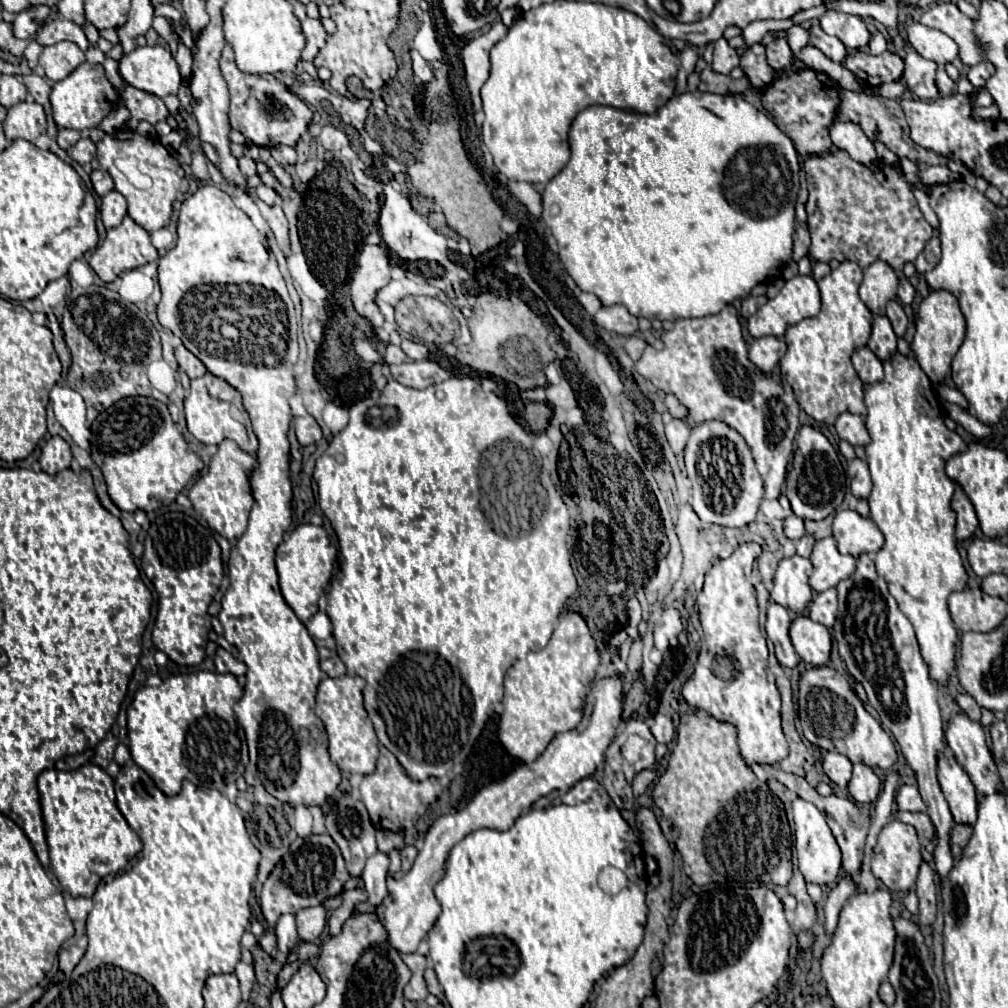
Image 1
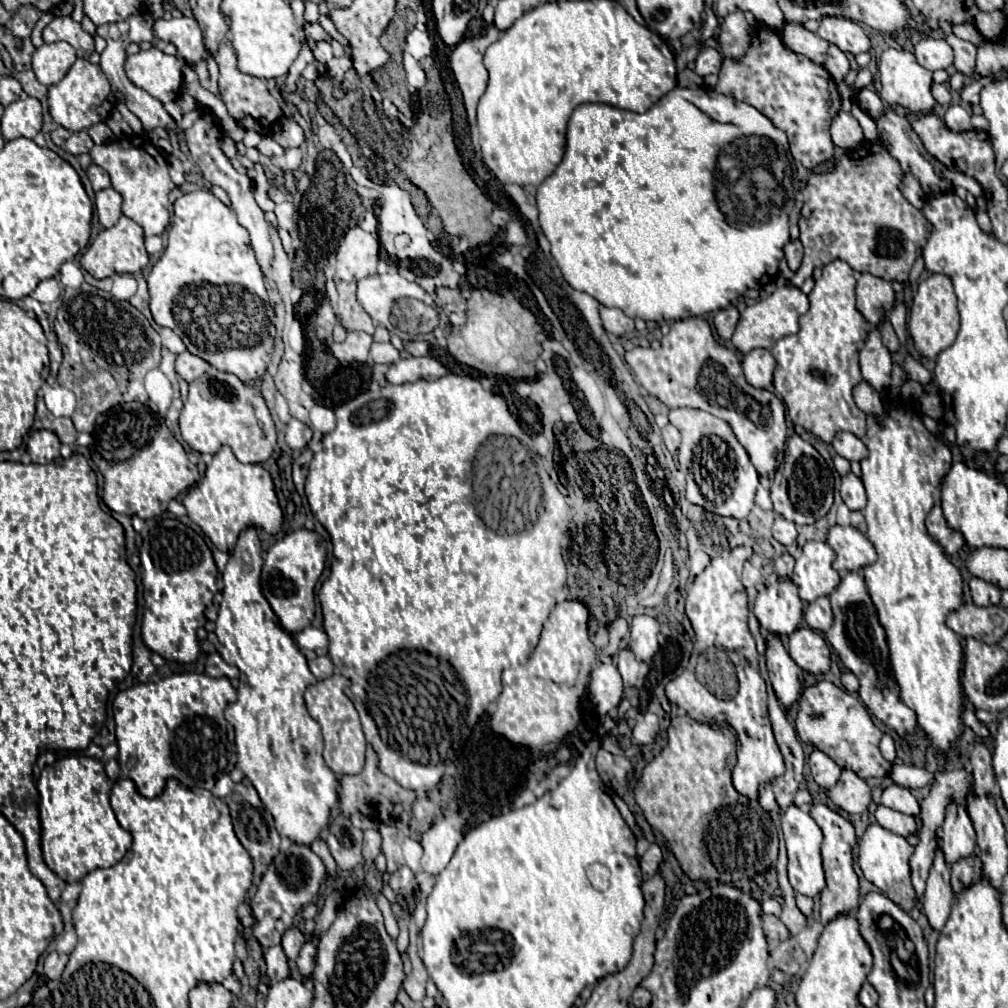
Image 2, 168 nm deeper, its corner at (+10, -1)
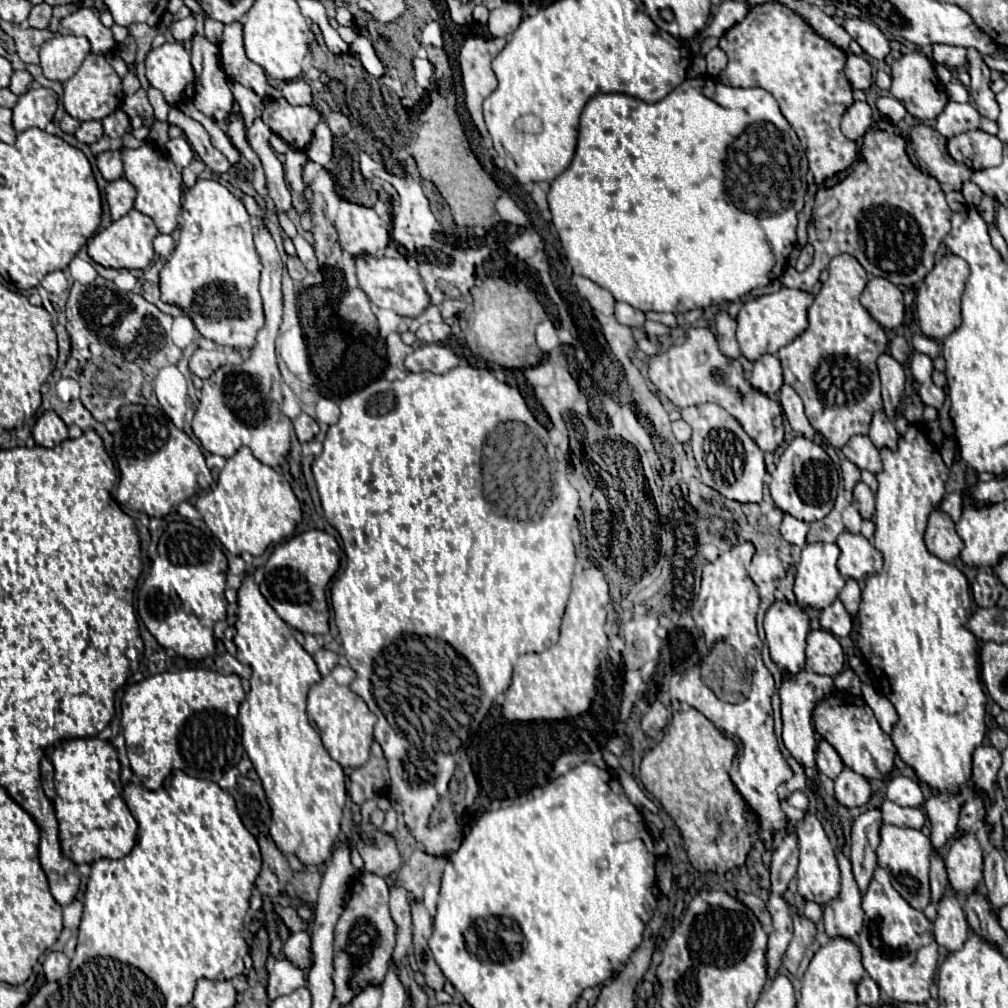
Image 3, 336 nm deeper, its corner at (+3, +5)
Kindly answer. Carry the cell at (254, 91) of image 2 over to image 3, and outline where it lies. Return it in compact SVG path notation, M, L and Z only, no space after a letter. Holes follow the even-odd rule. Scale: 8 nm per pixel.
M241 23L225 25L223 39L219 43L219 51L221 51L223 71L227 73L229 79L233 79L245 87L251 87L261 97L269 97L269 99L281 97L281 93L267 83L263 67L259 67L257 63L251 63L251 59L247 59L245 49L243 49L243 25Z

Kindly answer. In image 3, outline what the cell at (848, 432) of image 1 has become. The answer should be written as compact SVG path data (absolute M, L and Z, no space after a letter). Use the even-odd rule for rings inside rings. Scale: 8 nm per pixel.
M853 435L845 445L843 445L843 455L855 463L859 469L867 469L873 475L881 471L881 457L877 447L869 441L865 435Z

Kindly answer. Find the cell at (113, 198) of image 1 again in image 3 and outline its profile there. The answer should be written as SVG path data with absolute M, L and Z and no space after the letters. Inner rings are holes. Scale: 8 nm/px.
M117 179L117 181L107 183L105 197L107 197L109 209L111 209L111 217L115 221L133 209L135 195L137 195L135 187L127 179Z

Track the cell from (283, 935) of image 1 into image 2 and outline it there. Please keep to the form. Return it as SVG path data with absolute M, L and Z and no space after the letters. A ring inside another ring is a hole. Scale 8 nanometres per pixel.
M274 945L266 951L264 955L266 959L266 975L276 983L276 981L282 981L288 977L288 963L286 963L286 955L284 955L284 949L282 945Z

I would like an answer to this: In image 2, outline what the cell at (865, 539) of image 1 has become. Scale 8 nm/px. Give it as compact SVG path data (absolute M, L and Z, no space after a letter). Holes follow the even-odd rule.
M832 525L826 541L836 551L836 559L832 563L836 571L858 571L876 561L874 545L864 533L850 525Z

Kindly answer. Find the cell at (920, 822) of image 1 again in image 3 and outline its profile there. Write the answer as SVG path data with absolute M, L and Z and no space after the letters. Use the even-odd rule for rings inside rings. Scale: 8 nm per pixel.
M889 799L883 801L881 805L883 811L883 821L897 825L897 827L911 827L911 829L921 829L925 823L925 815L915 809L915 807L901 807Z

